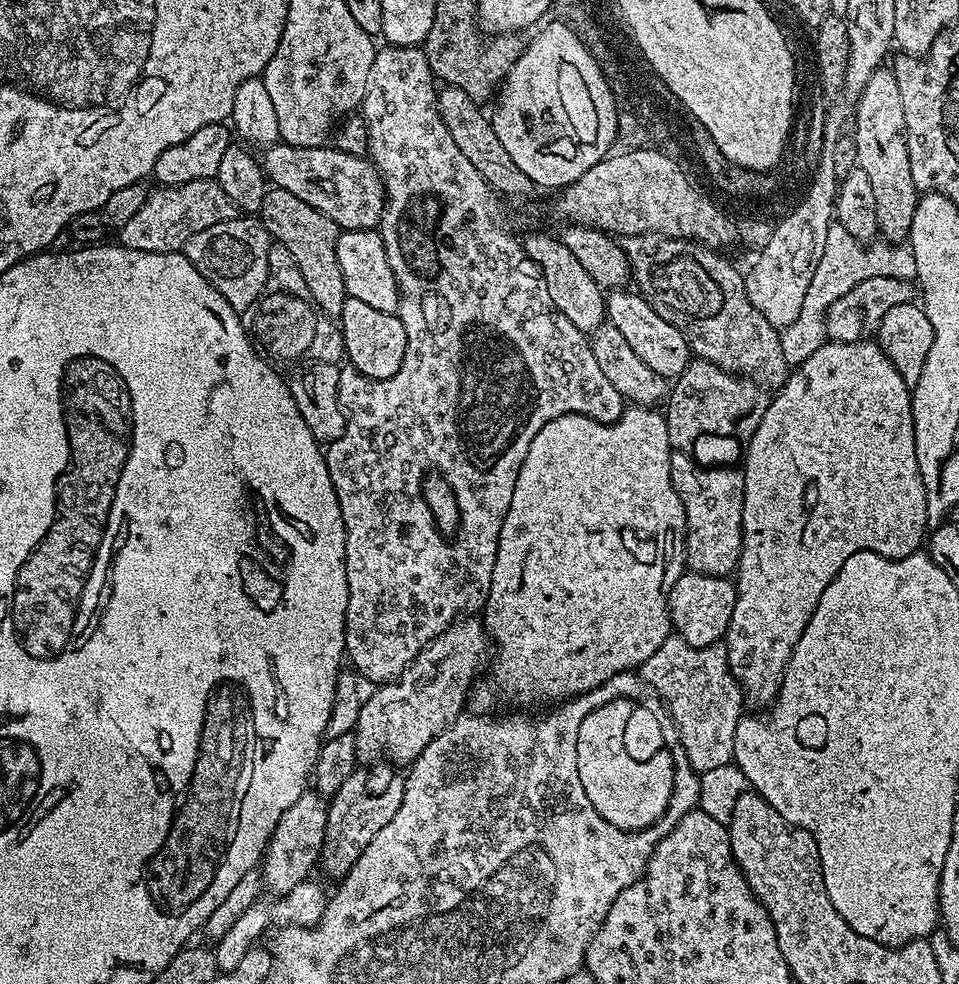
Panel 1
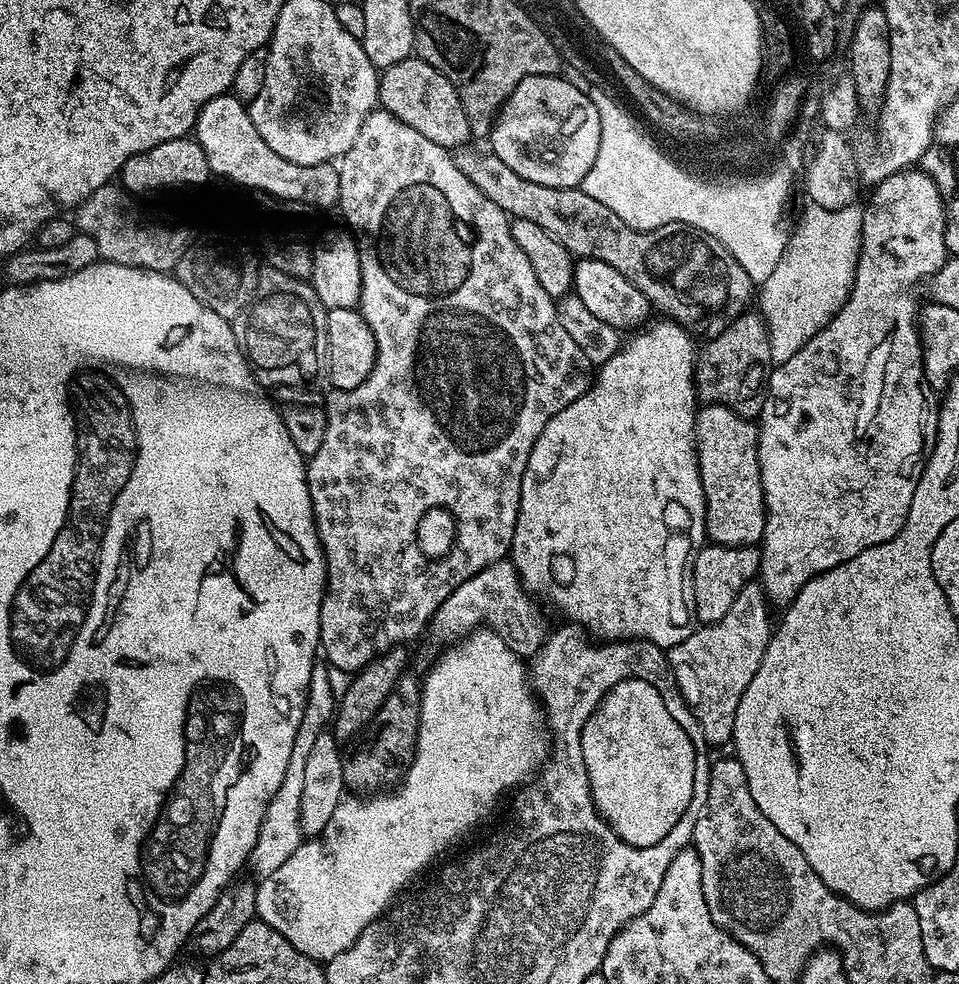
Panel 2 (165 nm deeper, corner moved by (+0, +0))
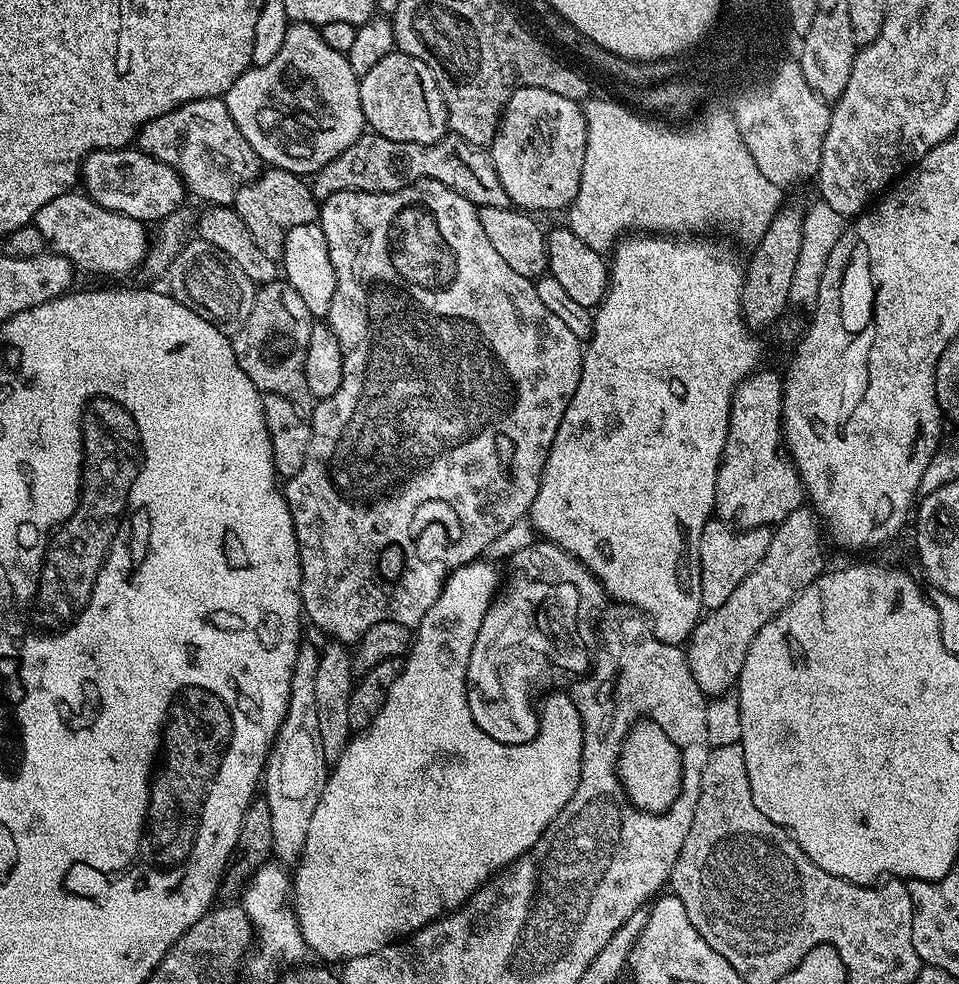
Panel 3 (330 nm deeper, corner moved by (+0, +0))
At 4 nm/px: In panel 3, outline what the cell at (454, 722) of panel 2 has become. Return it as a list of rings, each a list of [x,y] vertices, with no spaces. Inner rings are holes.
[[[481,558],[470,564],[463,564],[448,577],[439,598],[426,610],[420,623],[415,625],[414,639],[410,651],[404,660],[404,669],[396,681],[390,686],[384,704],[371,717],[372,725],[364,733],[353,735],[349,739],[346,750],[331,765],[328,781],[322,790],[322,798],[318,806],[314,806],[314,815],[310,817],[310,831],[306,833],[306,846],[294,868],[292,876],[292,894],[290,903],[296,912],[298,926],[302,930],[302,938],[308,948],[321,956],[321,961],[340,960],[347,962],[354,958],[362,958],[362,954],[374,954],[388,944],[411,936],[413,932],[426,927],[431,920],[456,911],[466,904],[491,876],[514,863],[522,854],[526,854],[542,838],[542,834],[552,825],[554,818],[574,798],[574,790],[580,781],[582,770],[582,750],[584,749],[584,727],[582,718],[574,706],[571,695],[564,690],[552,690],[545,698],[544,705],[539,705],[539,728],[532,741],[524,745],[503,745],[484,734],[475,725],[467,706],[467,663],[478,635],[478,628],[497,595],[495,563]]]

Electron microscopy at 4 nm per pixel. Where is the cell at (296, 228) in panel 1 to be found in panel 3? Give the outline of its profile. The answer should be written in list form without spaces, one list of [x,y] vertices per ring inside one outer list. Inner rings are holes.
[[[269,167],[261,171],[256,179],[240,189],[234,207],[242,222],[246,222],[246,230],[254,234],[254,242],[258,242],[258,250],[262,250],[266,258],[275,261],[283,257],[284,239],[294,230],[294,226],[314,224],[318,220],[318,201],[312,196],[309,181],[305,177],[281,168]]]

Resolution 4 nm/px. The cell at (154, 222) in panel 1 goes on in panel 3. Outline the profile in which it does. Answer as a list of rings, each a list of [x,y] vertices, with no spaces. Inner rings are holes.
[[[83,191],[63,192],[58,198],[46,202],[38,210],[35,221],[36,229],[42,234],[45,245],[59,256],[66,257],[77,269],[85,268],[88,272],[101,272],[104,276],[120,276],[123,272],[139,269],[144,259],[150,255],[150,232],[147,232],[145,221],[126,218],[114,210],[106,210],[94,203]]]

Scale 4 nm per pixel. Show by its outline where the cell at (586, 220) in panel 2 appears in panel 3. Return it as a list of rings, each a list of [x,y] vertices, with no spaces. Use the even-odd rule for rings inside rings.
[[[365,131],[350,147],[342,150],[338,158],[326,162],[320,171],[311,177],[312,196],[318,202],[339,192],[393,192],[419,180],[442,182],[454,194],[462,194],[477,209],[506,208],[510,201],[491,155],[483,147],[466,142],[460,136],[449,135],[437,144],[394,142],[382,138],[376,132]]]

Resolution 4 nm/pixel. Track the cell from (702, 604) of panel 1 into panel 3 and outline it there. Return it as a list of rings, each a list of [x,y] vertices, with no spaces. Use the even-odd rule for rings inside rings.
[[[719,518],[708,521],[700,539],[700,577],[702,578],[702,605],[711,610],[722,606],[738,586],[742,578],[750,574],[764,560],[774,532],[771,527],[737,530]]]

